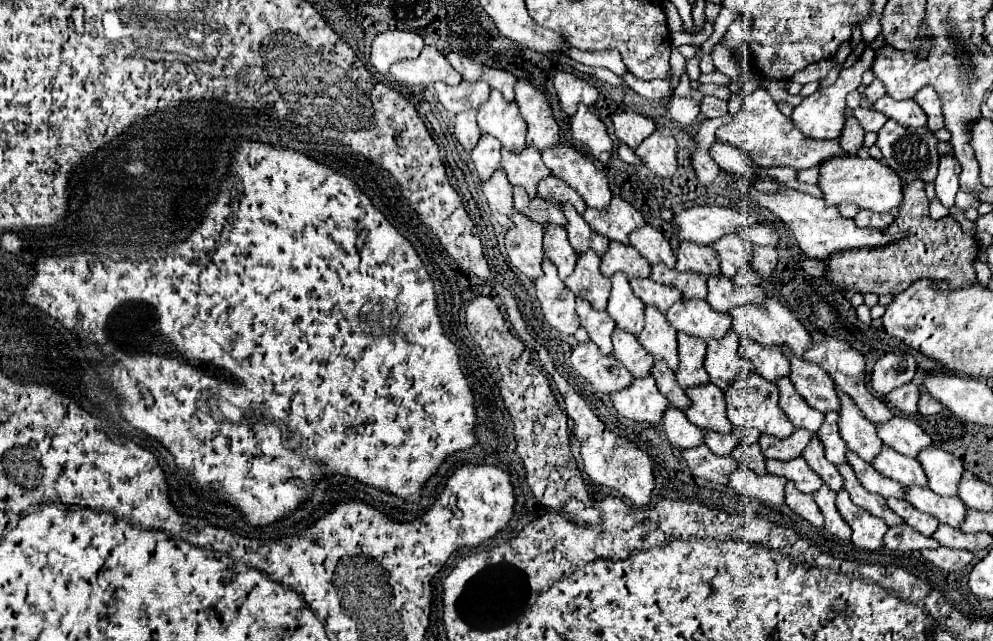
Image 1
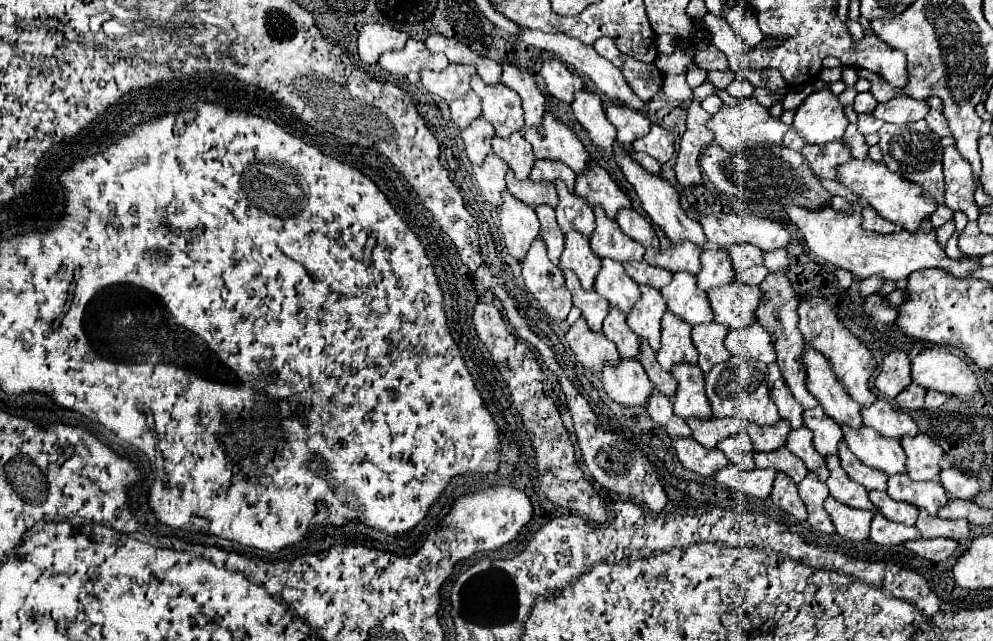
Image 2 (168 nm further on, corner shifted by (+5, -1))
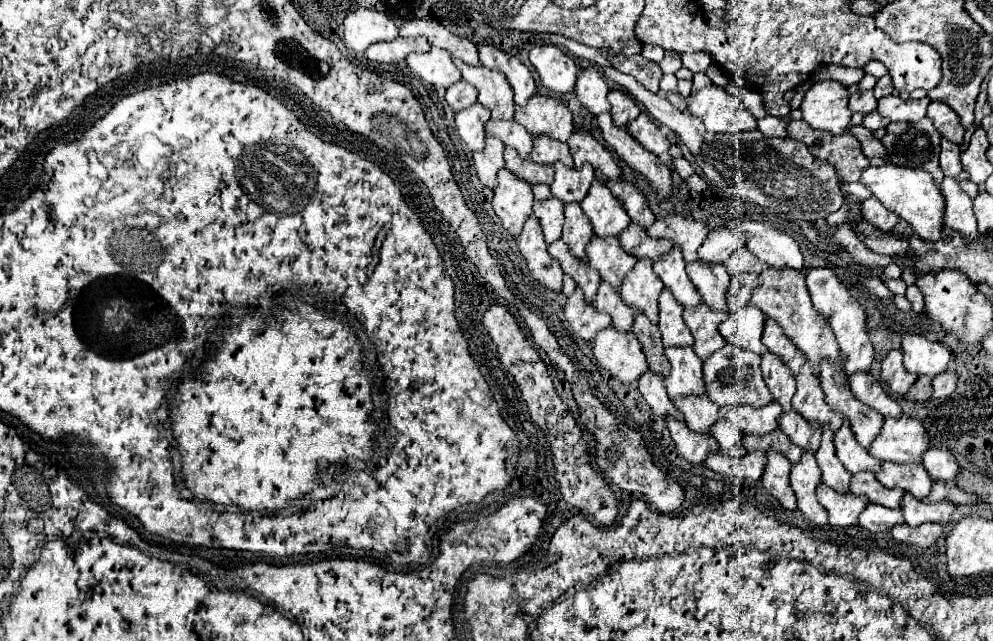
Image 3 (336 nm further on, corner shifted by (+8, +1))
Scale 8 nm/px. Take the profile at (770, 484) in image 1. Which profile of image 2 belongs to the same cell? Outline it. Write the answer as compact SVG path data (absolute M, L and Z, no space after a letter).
M729 463L725 469L715 473L715 481L729 487L729 489L743 491L749 497L767 499L767 497L771 497L771 487L773 487L775 473L777 473L775 469L743 471L737 465Z

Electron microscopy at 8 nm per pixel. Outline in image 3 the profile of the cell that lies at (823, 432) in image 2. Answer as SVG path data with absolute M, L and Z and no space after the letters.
M808 363L800 367L800 375L796 375L796 385L798 389L792 399L792 407L800 415L804 415L810 423L818 421L822 427L830 425L832 431L838 431L844 421L844 415L840 415L838 411L832 411L832 407L826 407L824 391L820 387L816 371L812 371Z

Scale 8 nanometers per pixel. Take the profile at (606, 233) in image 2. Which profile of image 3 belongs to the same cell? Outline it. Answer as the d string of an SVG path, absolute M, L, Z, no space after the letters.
M594 179L584 203L580 205L590 217L594 233L600 237L618 237L630 225L628 213L624 213L624 207L620 207L620 199L614 199L612 191L598 179Z

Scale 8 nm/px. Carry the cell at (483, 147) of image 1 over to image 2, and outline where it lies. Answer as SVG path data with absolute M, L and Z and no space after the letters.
M483 117L475 119L463 133L463 141L465 141L465 149L469 155L469 161L473 165L481 165L485 161L485 157L491 153L491 139L493 139L495 131L493 125L489 121L485 121Z

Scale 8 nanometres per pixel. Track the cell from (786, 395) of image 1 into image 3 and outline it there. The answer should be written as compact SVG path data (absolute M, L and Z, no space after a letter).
M766 351L762 355L762 375L764 381L770 389L770 393L774 395L774 401L778 401L782 405L784 411L788 411L790 399L796 393L796 383L794 383L794 375L792 371L788 371L788 367L784 367L782 359L770 351Z

